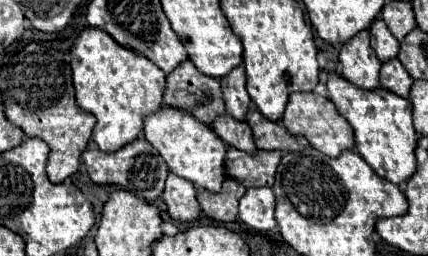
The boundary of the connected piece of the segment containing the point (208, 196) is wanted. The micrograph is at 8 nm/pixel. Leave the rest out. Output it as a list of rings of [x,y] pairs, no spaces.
[[[227,177],[219,193],[199,189],[197,201],[209,219],[227,223],[227,221],[237,219],[237,203],[243,195],[245,195],[245,187],[241,183],[237,183],[235,179]]]

